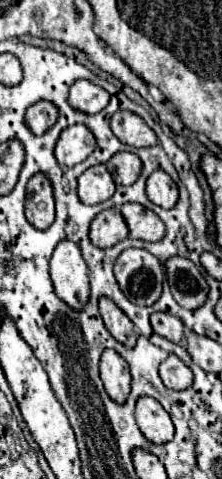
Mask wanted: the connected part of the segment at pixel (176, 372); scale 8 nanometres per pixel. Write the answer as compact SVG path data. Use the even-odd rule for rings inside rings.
M170 353L168 359L162 361L160 377L162 377L164 385L174 391L184 391L184 389L192 387L192 383L194 383L194 375L192 375L190 367L186 367L174 353Z

